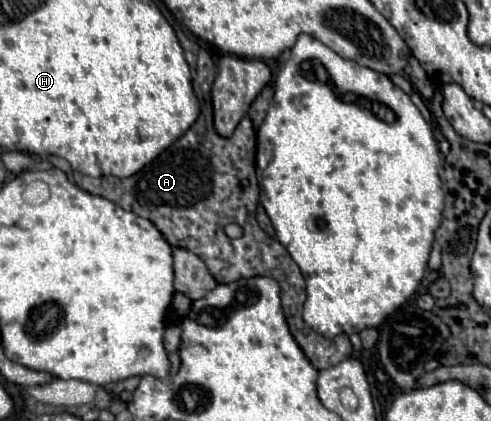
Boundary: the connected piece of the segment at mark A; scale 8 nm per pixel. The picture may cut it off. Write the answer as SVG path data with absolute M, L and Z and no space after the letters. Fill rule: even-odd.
M207 50L199 52L197 60L197 76L193 80L193 90L201 102L201 114L197 122L163 154L159 154L151 164L147 164L141 172L129 176L129 178L115 178L115 176L103 176L103 178L91 178L83 176L81 172L75 172L75 184L91 194L99 194L115 204L119 204L123 210L135 212L141 218L151 220L157 230L165 236L165 240L171 246L187 248L195 254L199 254L207 268L211 270L213 278L221 284L235 282L241 278L253 278L253 276L271 276L279 282L281 290L285 290L285 320L289 324L289 330L303 350L303 354L309 358L309 362L317 368L331 368L345 360L351 352L351 340L347 334L339 334L335 338L325 338L311 328L301 318L303 302L305 302L305 280L299 272L299 266L293 262L289 252L277 242L271 240L257 224L257 206L259 206L259 188L255 178L255 132L253 122L247 116L243 124L239 124L237 134L231 138L223 138L215 132L213 126L213 106L211 106L211 84L215 78L215 64ZM241 178L249 180L249 188L239 188ZM231 222L241 222L241 228L245 230L243 238L231 240L225 234L225 226Z

